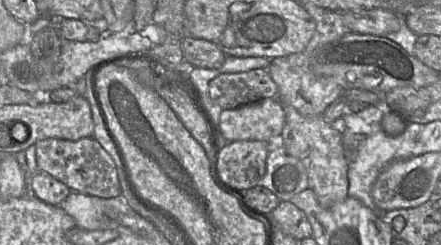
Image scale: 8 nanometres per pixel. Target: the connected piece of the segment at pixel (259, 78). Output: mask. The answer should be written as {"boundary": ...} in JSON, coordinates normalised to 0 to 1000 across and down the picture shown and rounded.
{"boundary":[[[599,278],[501,298],[474,335],[472,367],[476,400],[503,445],[628,396],[628,351]]]}

